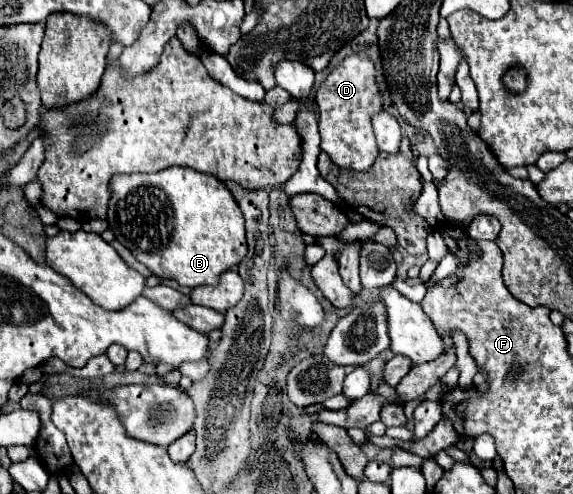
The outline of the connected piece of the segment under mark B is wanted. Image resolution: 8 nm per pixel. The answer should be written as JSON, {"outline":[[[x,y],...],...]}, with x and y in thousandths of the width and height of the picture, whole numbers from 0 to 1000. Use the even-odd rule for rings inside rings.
{"outline":[[[293,338],[276,350],[199,354],[192,366],[188,460],[230,516],[283,565],[307,565],[314,577],[377,577],[384,557],[408,545],[429,516],[426,439],[394,374],[360,350],[328,338]]]}

